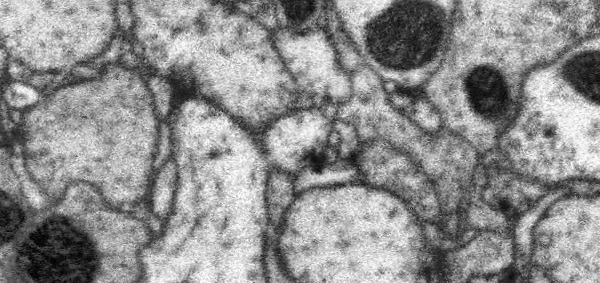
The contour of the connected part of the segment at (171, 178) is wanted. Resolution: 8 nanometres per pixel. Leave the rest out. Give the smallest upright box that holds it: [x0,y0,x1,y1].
[150,157,177,223]

